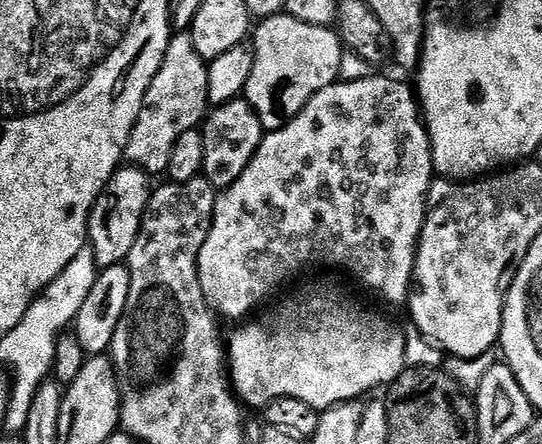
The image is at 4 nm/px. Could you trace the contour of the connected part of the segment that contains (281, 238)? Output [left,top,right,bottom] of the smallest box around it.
[199,76,434,320]

